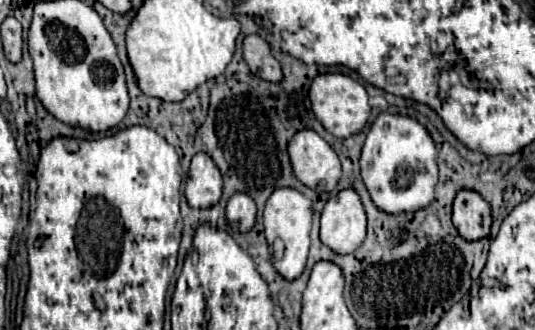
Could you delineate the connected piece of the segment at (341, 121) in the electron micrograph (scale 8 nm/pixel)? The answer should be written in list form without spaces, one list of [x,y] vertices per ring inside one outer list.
[[[321,74],[313,80],[309,88],[309,100],[311,100],[311,110],[315,118],[323,124],[323,128],[337,136],[337,138],[349,138],[367,124],[369,120],[369,102],[367,102],[367,92],[365,88],[355,82],[353,78],[345,74]]]

